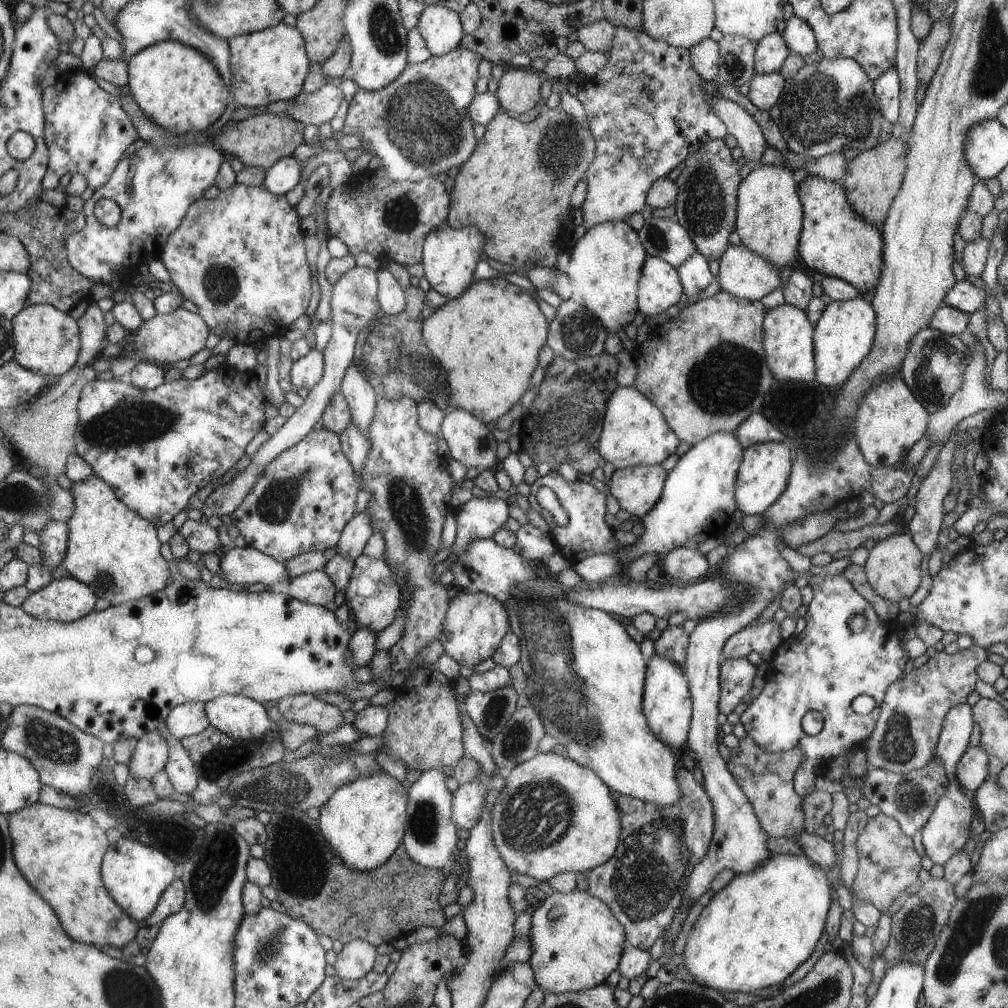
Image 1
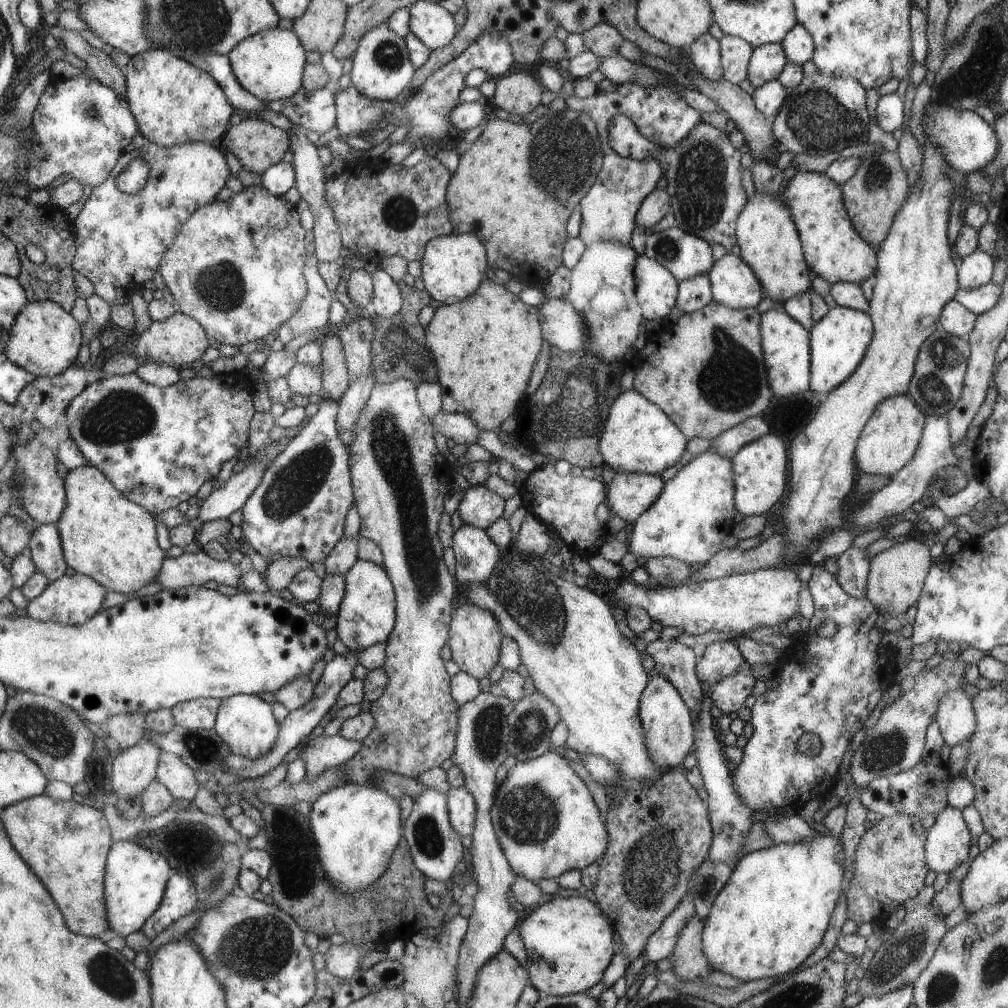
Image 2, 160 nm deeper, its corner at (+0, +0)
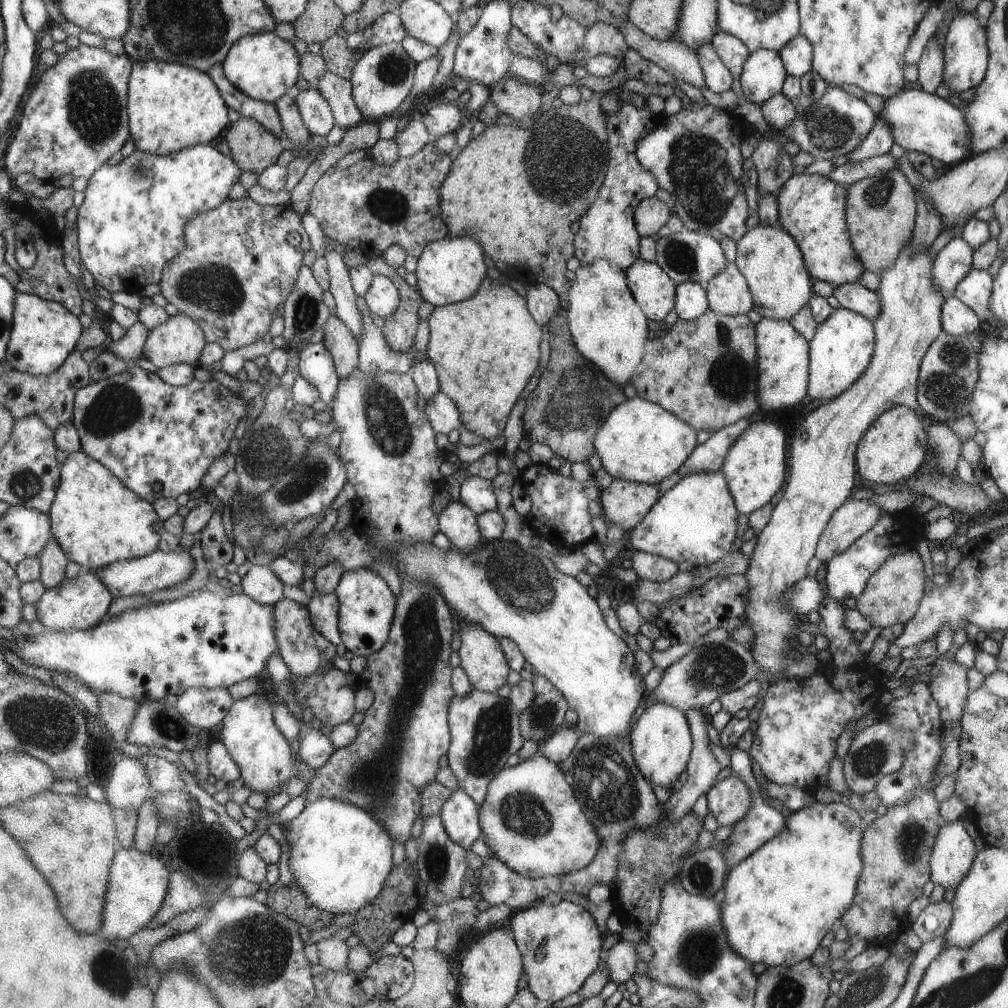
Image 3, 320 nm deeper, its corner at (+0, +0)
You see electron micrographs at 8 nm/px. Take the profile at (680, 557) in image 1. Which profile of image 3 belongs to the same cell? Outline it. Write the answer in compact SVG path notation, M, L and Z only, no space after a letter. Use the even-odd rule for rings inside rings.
M635 551L630 560L631 568L639 579L666 581L678 571L674 562L643 551Z

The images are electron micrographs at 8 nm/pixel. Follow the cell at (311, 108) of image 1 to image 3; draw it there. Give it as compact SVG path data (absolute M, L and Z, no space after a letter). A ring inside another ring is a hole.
M317 88L297 92L295 104L309 135L325 136L331 130L334 118L329 103Z

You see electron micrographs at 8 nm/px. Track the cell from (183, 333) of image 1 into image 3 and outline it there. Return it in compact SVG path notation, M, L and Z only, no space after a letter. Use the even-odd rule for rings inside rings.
M178 313L154 328L144 346L144 356L159 369L174 364L197 364L206 346L202 329L193 319Z

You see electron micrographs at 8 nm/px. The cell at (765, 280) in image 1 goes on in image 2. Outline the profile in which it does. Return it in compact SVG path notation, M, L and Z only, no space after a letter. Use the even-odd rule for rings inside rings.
M725 254L708 270L712 299L730 309L755 308L763 297L762 285L741 257Z

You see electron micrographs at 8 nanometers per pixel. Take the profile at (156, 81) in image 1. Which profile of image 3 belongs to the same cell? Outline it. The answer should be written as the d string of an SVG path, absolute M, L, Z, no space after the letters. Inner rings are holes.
M158 60L133 63L128 109L135 150L169 155L193 145L207 144L219 136L227 124L226 103L205 71Z

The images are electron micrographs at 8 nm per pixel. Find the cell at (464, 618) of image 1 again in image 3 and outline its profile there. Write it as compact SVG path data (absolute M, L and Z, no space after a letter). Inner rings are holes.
M479 625L461 626L460 667L465 671L471 686L486 693L495 693L505 684L509 674L501 641Z

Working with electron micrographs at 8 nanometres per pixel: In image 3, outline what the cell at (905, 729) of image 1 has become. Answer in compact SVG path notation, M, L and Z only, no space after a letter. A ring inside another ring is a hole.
M879 721L858 730L842 760L842 774L849 792L863 796L874 790L875 783L882 776L901 767L904 750L912 744L910 731L898 731Z

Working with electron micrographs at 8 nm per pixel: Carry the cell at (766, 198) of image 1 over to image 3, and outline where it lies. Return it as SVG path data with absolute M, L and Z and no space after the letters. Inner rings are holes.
M758 224L736 240L734 259L746 277L754 297L753 310L761 317L790 320L811 298L811 280L803 264L798 245L779 226L762 227Z

